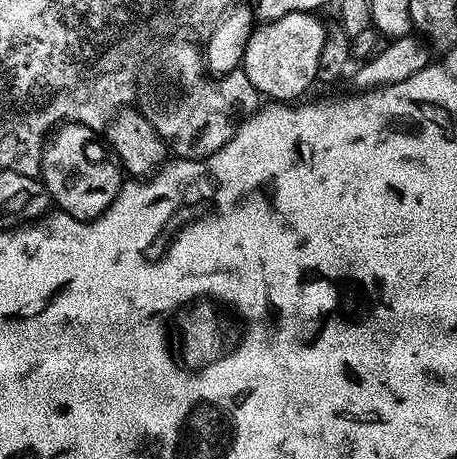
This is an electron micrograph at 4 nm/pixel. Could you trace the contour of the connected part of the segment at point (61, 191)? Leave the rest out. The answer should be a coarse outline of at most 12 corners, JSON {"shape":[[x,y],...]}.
{"shape":[[89,125],[43,146],[39,180],[59,212],[93,221],[122,170]]}

